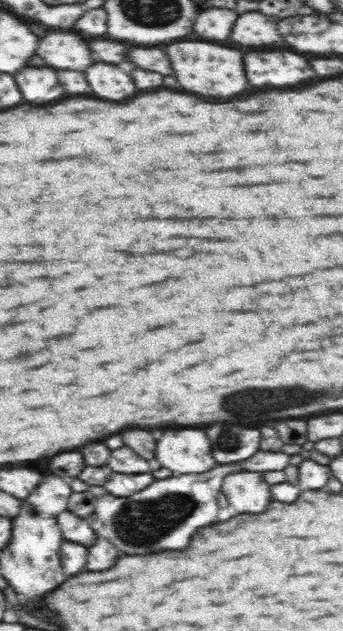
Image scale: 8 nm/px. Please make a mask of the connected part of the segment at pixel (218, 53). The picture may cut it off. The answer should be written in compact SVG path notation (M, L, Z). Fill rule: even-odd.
M174 42L174 44L166 44L162 50L168 56L174 78L184 92L196 96L228 98L246 90L244 70L240 68L242 54L234 48L226 48L212 42Z

